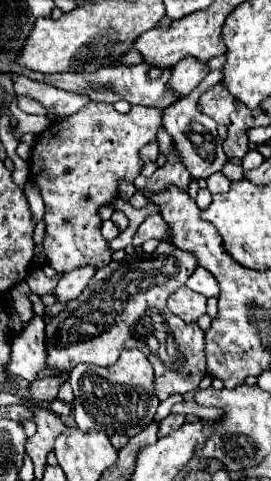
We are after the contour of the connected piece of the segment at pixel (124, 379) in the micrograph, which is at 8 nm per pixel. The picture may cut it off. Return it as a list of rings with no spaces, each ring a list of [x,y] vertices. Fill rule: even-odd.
[[[123,350],[119,360],[105,368],[77,364],[67,380],[75,394],[73,418],[77,428],[83,432],[97,430],[107,432],[107,436],[125,434],[133,438],[155,418],[159,400],[155,396],[153,386],[153,366],[139,350]],[[99,376],[105,378],[107,382],[99,382]]]

